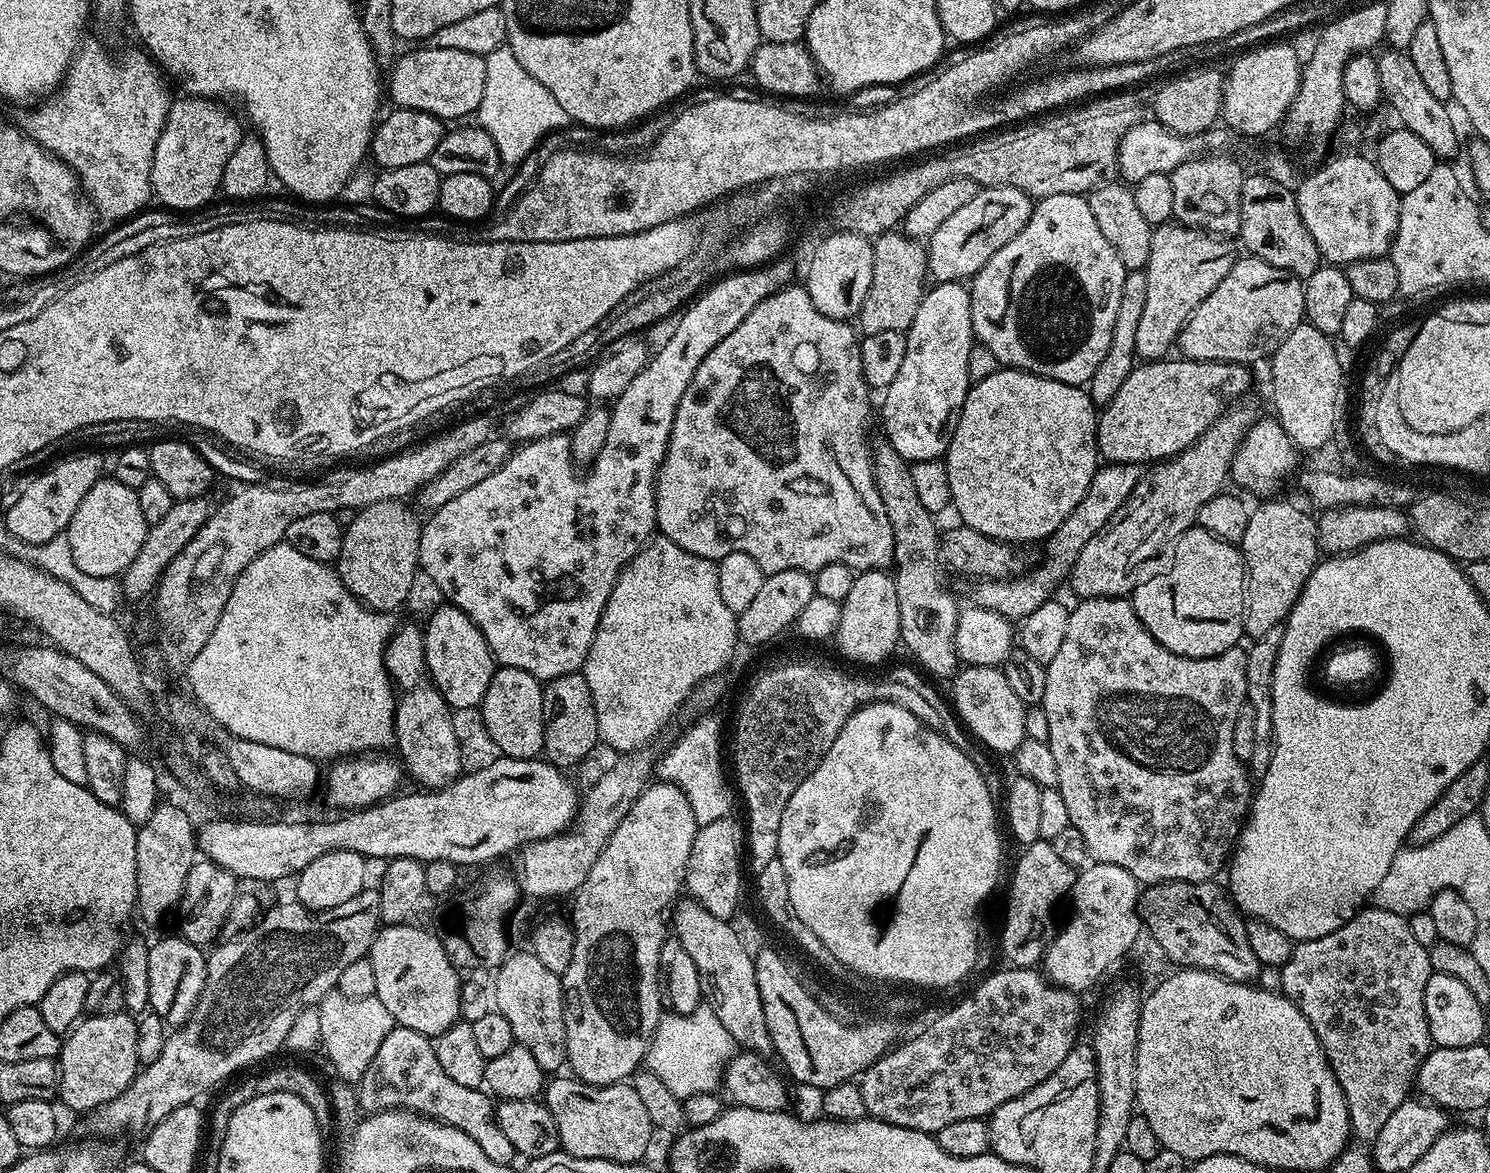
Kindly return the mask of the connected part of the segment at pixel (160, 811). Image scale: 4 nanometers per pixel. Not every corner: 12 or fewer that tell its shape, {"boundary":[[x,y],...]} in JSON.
{"boundary":[[157,803],[136,833],[136,908],[175,909],[198,856],[193,817]]}

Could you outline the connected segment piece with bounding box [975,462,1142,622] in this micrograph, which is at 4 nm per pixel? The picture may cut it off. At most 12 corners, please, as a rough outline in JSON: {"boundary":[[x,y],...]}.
{"boundary":[[1139,463],[1097,467],[1025,576],[981,579],[975,603],[1009,622],[1057,595],[1078,554],[1132,496]]}

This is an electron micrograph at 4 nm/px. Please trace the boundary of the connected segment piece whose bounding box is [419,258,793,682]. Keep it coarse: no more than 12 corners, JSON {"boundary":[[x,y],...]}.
{"boundary":[[777,258],[683,309],[576,481],[517,447],[420,529],[497,665],[579,672],[657,531],[694,374],[793,283]]}

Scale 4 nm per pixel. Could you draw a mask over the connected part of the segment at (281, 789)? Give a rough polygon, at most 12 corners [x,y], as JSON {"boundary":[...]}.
{"boundary":[[235,738],[222,747],[249,793],[304,800],[321,765]]}

